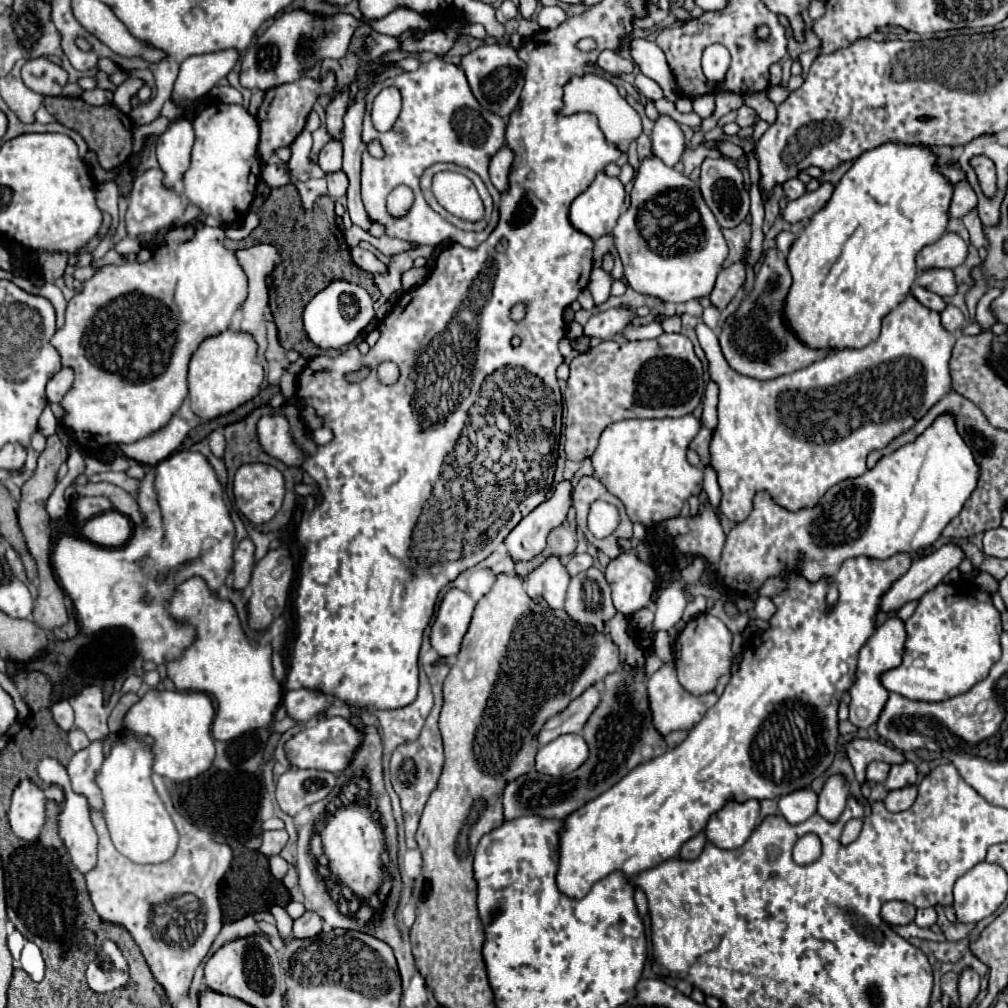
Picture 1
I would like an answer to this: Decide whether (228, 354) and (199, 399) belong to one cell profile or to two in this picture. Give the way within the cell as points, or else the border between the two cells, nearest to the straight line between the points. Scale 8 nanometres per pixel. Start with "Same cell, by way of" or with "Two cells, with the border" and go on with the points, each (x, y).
Same cell, by way of (219, 377)

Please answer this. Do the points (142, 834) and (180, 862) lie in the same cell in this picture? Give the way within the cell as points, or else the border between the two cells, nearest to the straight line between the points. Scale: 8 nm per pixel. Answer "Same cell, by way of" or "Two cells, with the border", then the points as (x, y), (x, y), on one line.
Two cells, with the border (103, 811), (112, 844), (126, 858), (129, 858), (136, 864), (143, 865), (161, 864), (172, 858), (176, 853), (179, 844), (179, 832), (172, 818)

